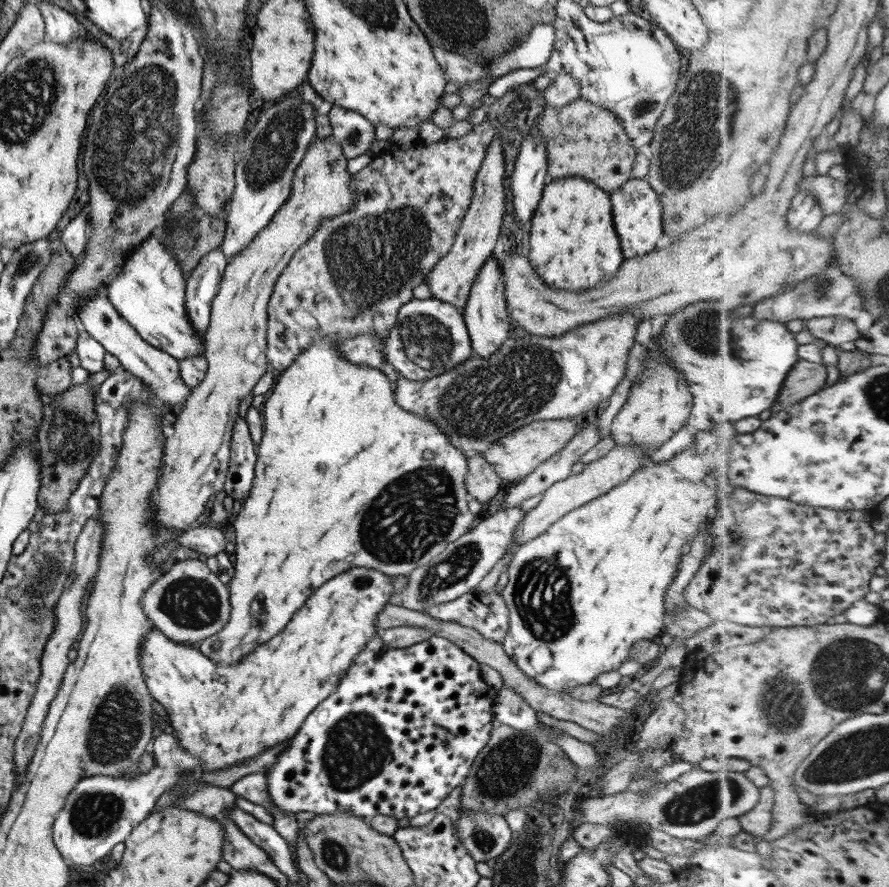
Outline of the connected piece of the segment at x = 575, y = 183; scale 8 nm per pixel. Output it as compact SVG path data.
M568 177L555 180L543 188L543 196L539 206L531 218L529 230L529 264L535 268L535 274L543 278L543 284L549 288L559 288L571 291L583 291L603 284L619 270L624 256L619 248L619 239L612 221L611 204L609 195L599 190L590 181Z

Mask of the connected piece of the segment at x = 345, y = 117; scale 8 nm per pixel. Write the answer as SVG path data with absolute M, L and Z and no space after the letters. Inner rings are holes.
M332 106L327 112L330 124L330 136L339 144L346 160L369 151L374 141L373 128L368 120L357 112Z

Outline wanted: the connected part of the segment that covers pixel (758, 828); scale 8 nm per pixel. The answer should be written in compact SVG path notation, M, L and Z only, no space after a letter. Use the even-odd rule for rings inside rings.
M766 786L761 788L762 795L759 804L753 810L739 817L734 823L741 830L750 832L753 838L765 836L773 824L773 804L775 804L775 790Z

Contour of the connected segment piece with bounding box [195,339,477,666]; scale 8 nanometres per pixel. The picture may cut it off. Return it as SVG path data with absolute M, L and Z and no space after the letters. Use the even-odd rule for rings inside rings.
M319 339L311 343L305 351L295 355L292 363L276 374L271 389L265 397L265 403L261 405L263 426L254 464L253 484L232 523L235 531L235 550L231 555L233 577L227 583L229 618L219 632L200 640L195 645L198 652L213 664L223 664L223 666L231 666L233 662L239 664L239 660L243 660L243 656L253 652L258 644L265 643L266 640L281 632L305 600L319 586L327 583L327 580L331 580L340 572L353 567L363 567L386 573L391 578L407 576L414 568L425 565L438 556L449 542L459 539L459 536L468 532L477 521L477 516L467 509L469 496L464 487L464 478L468 466L463 452L453 446L444 432L427 417L412 414L397 406L392 393L392 384L381 371L350 363L340 357L338 343L329 339Z

